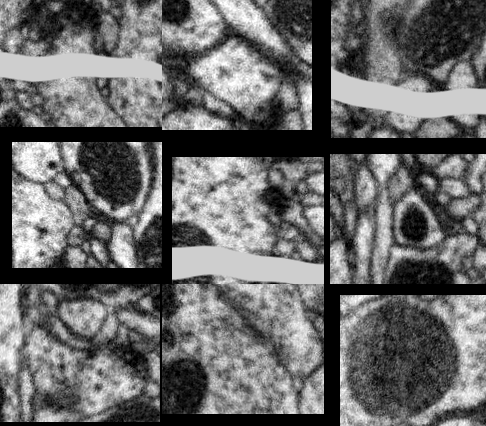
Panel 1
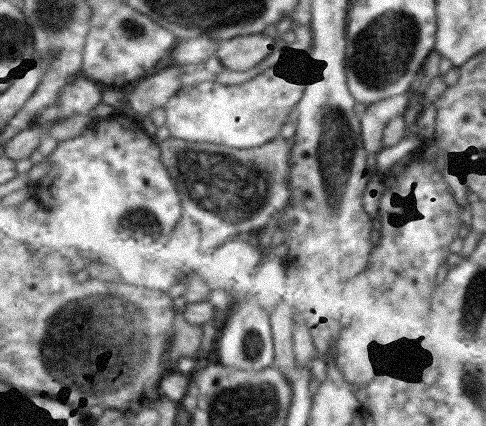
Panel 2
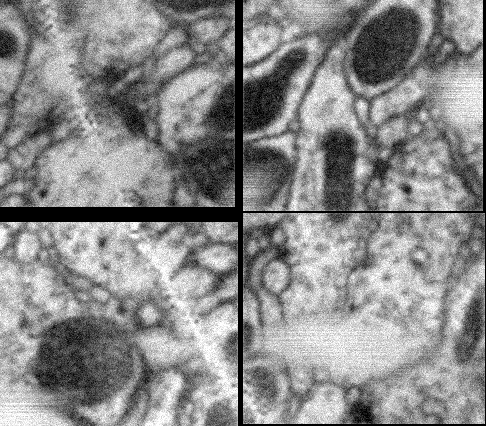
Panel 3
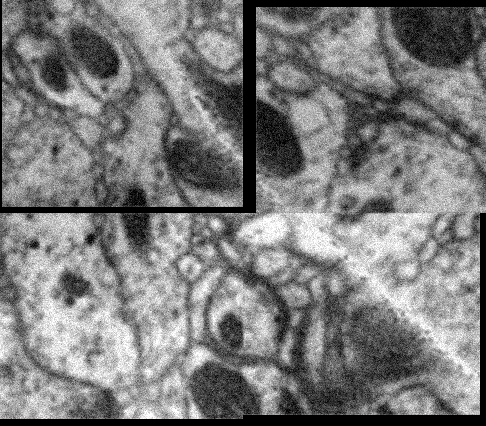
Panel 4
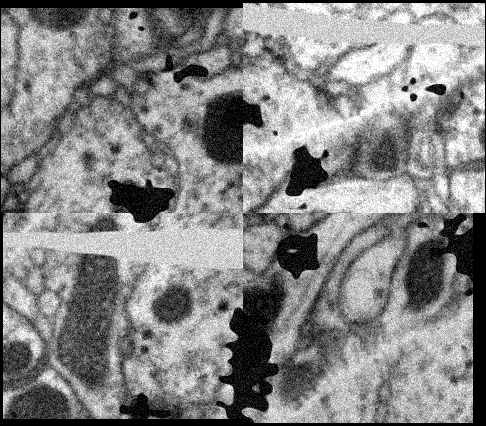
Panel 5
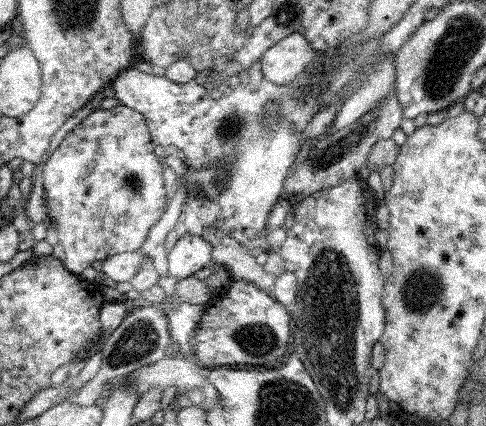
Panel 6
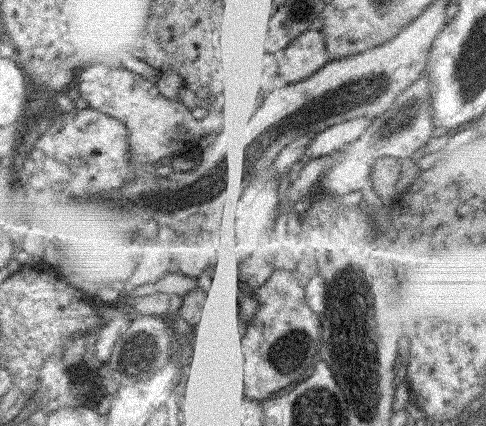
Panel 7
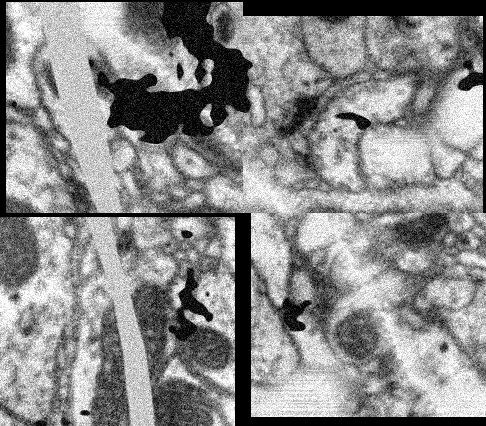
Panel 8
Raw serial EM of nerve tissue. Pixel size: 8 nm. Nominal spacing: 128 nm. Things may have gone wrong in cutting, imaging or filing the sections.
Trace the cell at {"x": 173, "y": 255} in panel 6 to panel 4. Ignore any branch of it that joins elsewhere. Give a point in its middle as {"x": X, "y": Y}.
{"x": 257, "y": 232}

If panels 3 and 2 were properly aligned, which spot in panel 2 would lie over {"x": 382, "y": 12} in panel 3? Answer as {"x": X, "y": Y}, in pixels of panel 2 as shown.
{"x": 382, "y": 20}

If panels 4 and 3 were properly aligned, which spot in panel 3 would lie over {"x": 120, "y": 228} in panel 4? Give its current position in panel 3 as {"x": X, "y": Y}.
{"x": 351, "y": 236}

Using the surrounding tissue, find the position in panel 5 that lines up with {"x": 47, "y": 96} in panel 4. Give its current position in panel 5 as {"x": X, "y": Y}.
{"x": 425, "y": 312}

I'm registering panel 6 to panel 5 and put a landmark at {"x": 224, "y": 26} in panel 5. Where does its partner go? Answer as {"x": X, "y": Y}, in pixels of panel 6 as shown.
{"x": 232, "y": 29}

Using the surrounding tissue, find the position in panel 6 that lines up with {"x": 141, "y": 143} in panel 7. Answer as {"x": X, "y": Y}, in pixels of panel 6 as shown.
{"x": 158, "y": 135}

